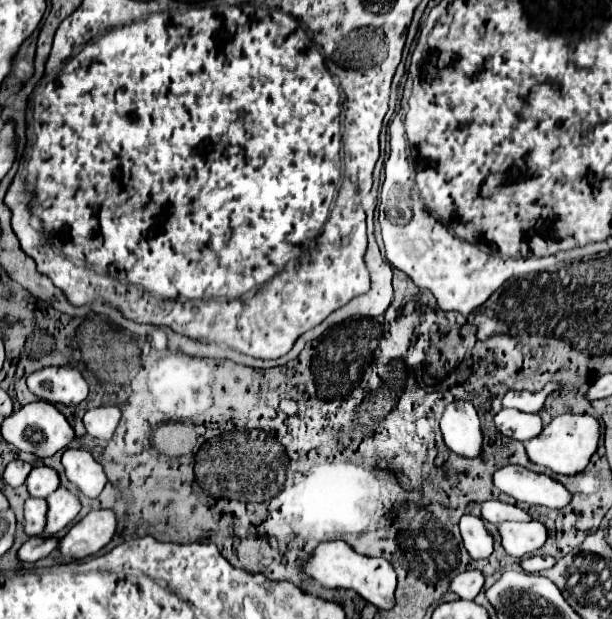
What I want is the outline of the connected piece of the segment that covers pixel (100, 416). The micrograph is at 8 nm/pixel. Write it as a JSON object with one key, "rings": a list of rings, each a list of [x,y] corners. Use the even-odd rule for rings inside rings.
{"rings":[[[95,407],[95,409],[89,409],[83,417],[83,425],[87,429],[89,435],[97,437],[97,439],[111,439],[117,425],[119,425],[119,419],[121,419],[121,409],[119,407]]]}

